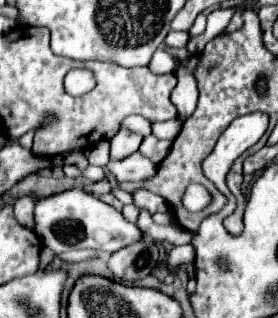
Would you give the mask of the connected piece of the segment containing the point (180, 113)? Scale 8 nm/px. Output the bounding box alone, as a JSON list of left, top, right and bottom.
[171,56,197,121]

